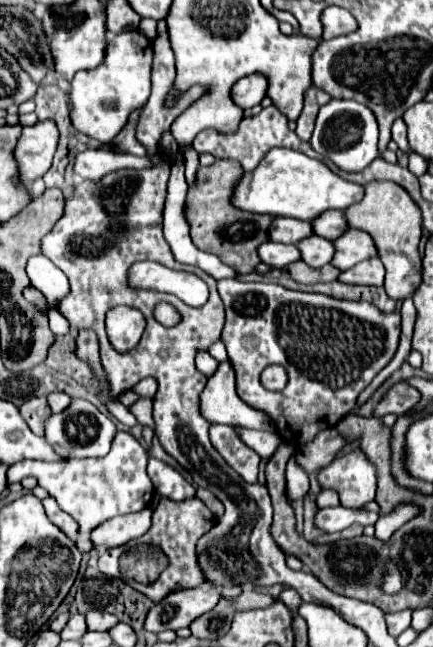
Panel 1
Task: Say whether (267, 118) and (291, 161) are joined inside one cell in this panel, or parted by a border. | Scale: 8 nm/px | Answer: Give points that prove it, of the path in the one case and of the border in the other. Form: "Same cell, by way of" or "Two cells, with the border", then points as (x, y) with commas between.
Two cells, with the border (251, 171), (258, 167), (262, 157), (268, 151), (271, 151), (271, 148), (276, 147), (290, 148), (291, 150), (306, 154), (309, 158), (317, 159)

